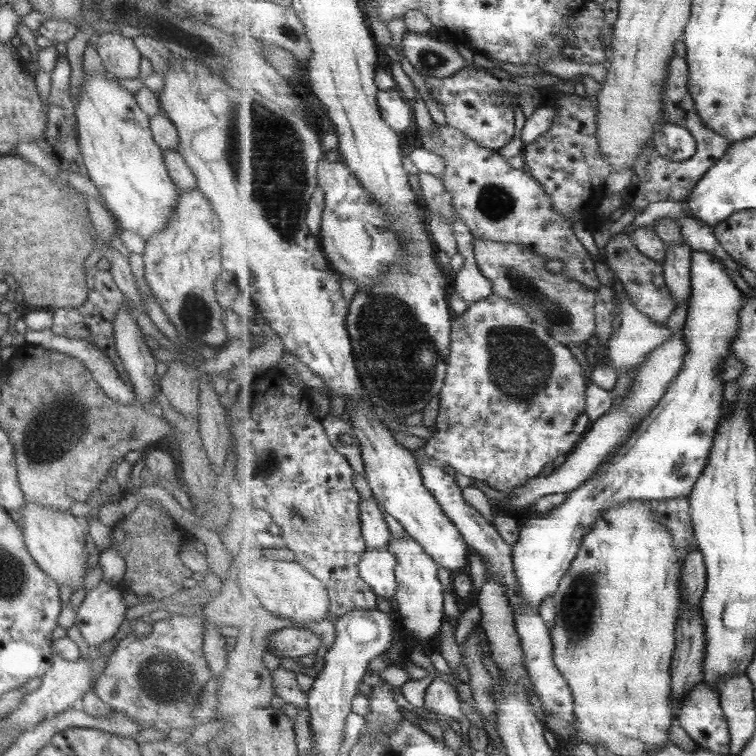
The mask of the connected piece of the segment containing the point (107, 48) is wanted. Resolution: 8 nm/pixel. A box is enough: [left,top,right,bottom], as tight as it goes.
[91,32,142,80]

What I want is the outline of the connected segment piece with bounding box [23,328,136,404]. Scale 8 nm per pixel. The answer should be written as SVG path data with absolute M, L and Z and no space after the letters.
M50 328L45 330L26 329L23 335L25 343L68 354L79 360L91 374L91 378L107 395L107 398L120 404L136 403L132 387L119 379L114 365L107 359L107 356L90 342L57 336Z

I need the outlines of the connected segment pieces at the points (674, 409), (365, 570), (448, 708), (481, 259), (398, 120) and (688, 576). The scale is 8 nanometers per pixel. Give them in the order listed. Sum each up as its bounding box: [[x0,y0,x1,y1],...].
[[512,249,745,611],[360,546,399,601],[425,676,474,733],[475,239,600,347],[378,88,415,135],[682,548,708,606]]

